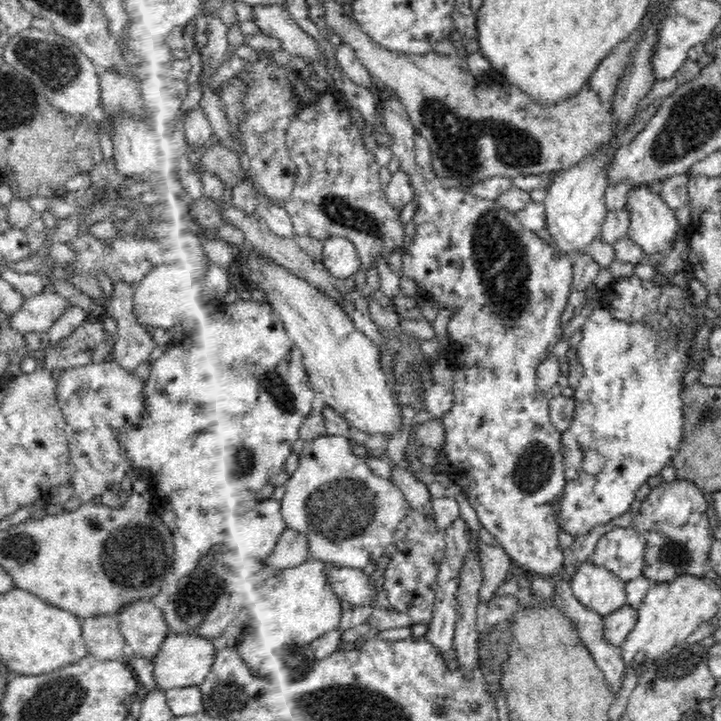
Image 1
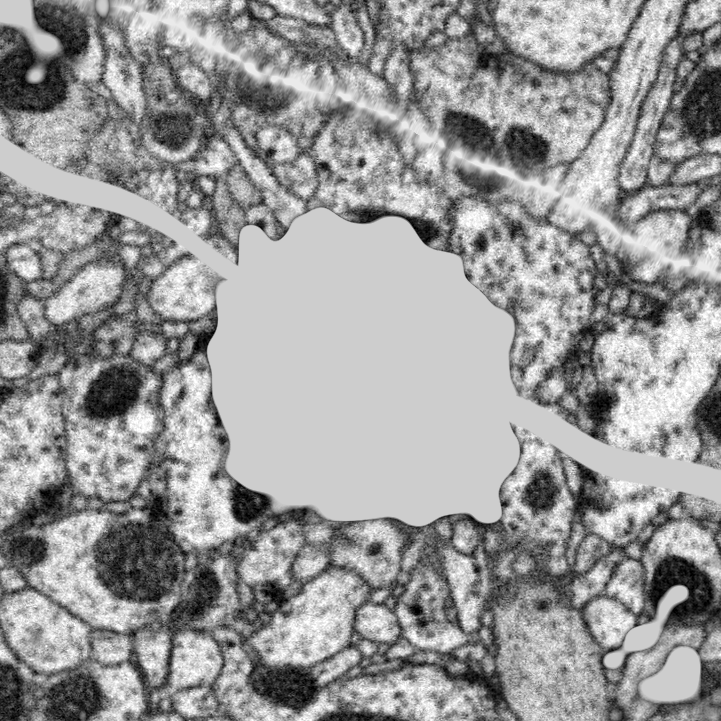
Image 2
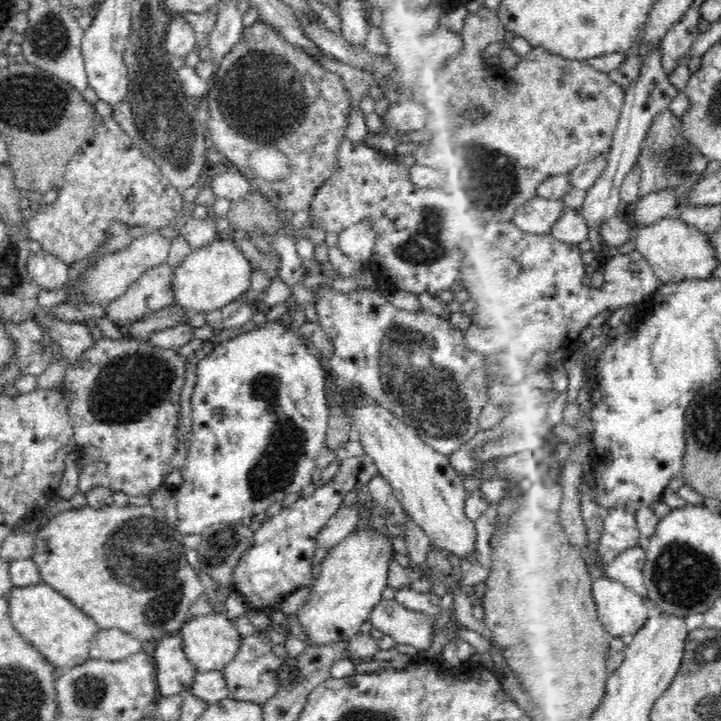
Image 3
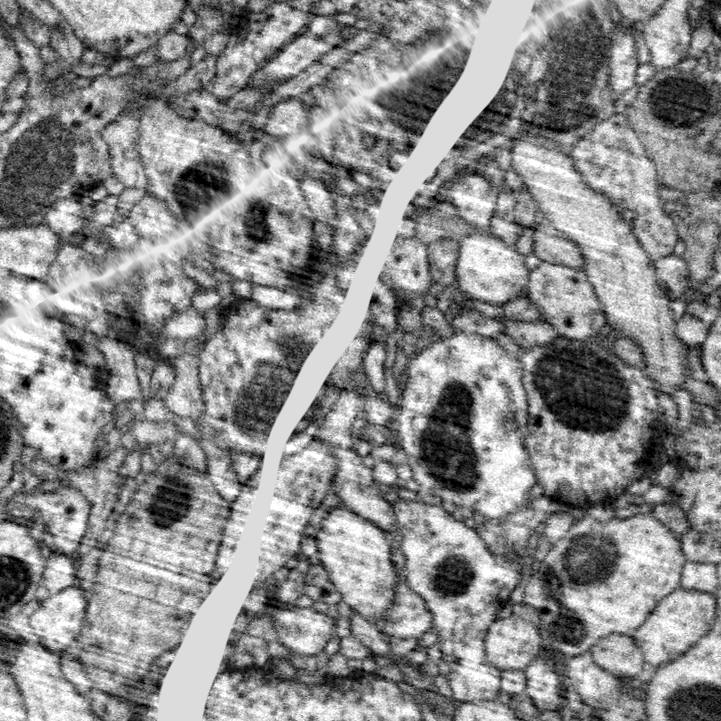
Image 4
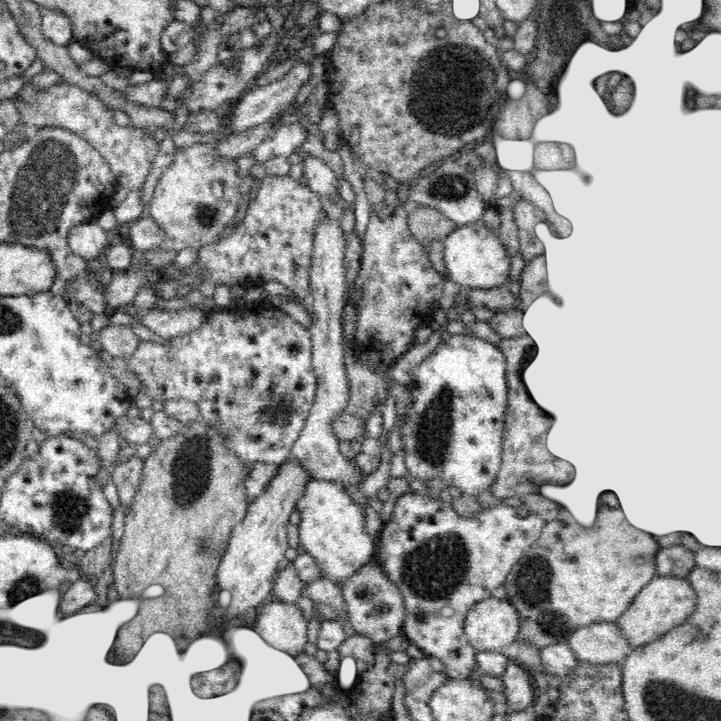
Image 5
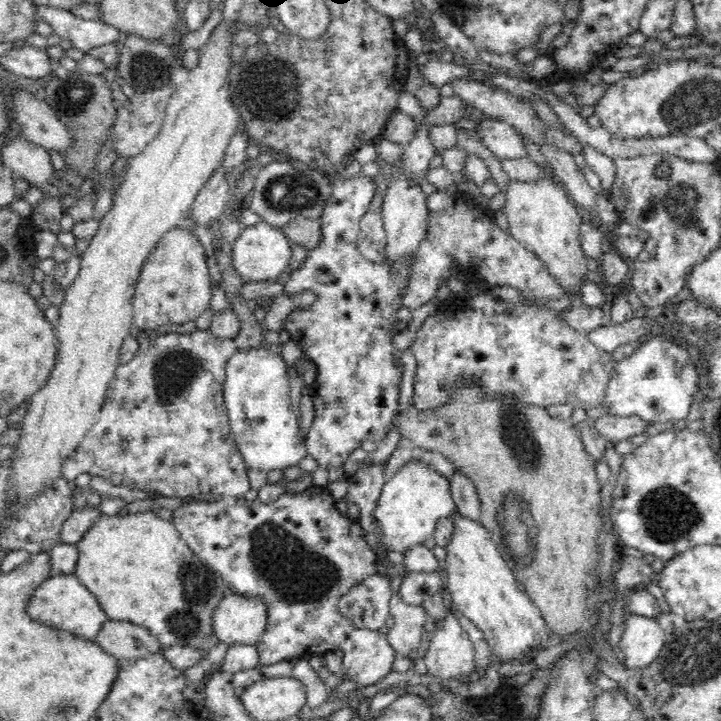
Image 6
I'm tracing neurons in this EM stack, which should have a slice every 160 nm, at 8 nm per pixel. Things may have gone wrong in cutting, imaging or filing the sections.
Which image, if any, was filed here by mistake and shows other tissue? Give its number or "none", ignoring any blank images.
none

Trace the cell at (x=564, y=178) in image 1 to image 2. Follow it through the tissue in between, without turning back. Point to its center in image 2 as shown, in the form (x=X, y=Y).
(x=593, y=183)

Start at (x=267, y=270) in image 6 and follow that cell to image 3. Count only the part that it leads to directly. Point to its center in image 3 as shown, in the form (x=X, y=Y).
(x=212, y=277)

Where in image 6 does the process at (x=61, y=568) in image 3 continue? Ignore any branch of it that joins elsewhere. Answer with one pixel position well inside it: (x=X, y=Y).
(x=138, y=567)

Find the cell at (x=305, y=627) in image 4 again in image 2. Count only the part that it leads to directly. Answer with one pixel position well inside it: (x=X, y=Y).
(x=375, y=623)

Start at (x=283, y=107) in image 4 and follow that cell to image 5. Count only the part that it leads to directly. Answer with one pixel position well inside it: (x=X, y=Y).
(x=283, y=140)

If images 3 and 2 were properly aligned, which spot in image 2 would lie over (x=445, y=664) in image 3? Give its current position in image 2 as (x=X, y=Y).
(x=443, y=672)

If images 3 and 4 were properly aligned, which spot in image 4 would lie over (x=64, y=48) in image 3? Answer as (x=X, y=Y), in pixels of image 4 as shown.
(x=665, y=51)

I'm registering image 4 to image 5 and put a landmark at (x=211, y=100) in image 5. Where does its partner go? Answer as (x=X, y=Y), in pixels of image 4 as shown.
(x=199, y=88)

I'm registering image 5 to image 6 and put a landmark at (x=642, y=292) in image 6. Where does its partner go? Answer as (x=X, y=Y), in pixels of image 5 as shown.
(x=78, y=292)

